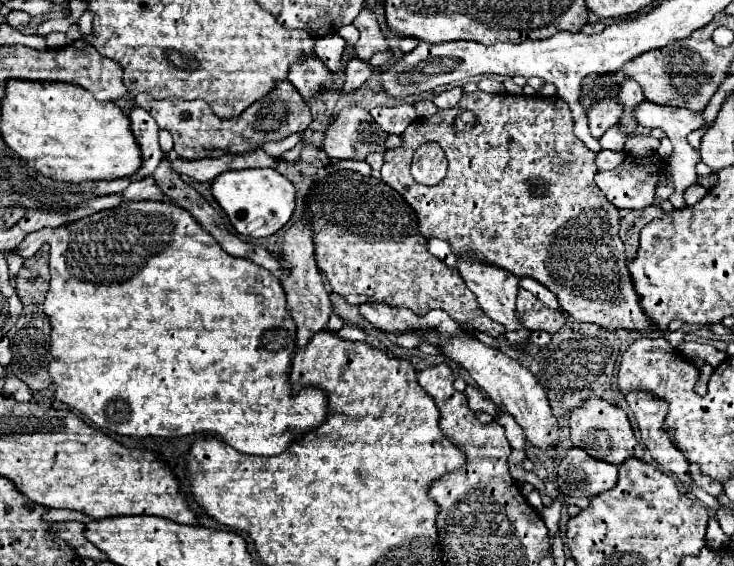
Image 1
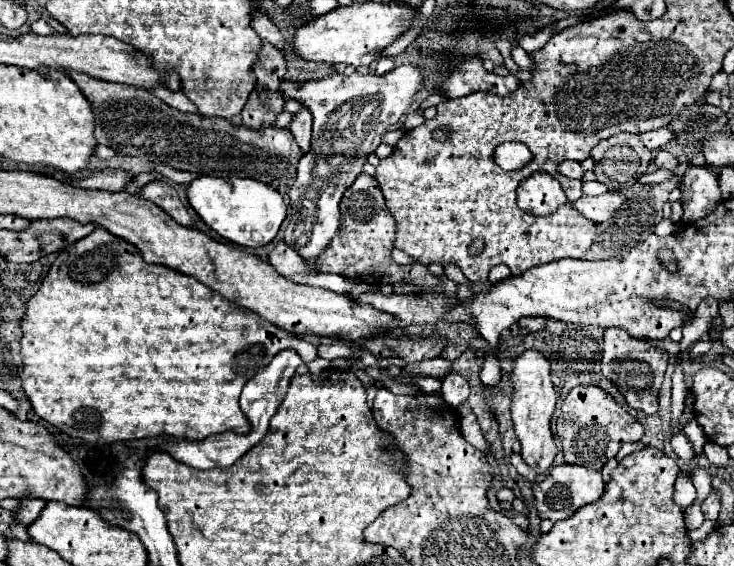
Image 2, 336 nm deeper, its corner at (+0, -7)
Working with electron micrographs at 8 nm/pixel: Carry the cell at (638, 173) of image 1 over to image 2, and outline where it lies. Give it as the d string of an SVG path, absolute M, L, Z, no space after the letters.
M606 192L600 196L586 196L582 194L572 206L578 210L584 218L588 218L594 224L602 224L608 218L614 216L614 212L624 204L624 198L620 192Z

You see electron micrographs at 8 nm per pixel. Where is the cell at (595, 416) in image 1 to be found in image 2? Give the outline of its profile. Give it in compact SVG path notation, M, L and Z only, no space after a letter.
M576 386L560 406L556 434L562 440L566 464L602 470L602 466L618 454L624 442L638 442L642 438L644 426L632 418L606 390L598 386Z

